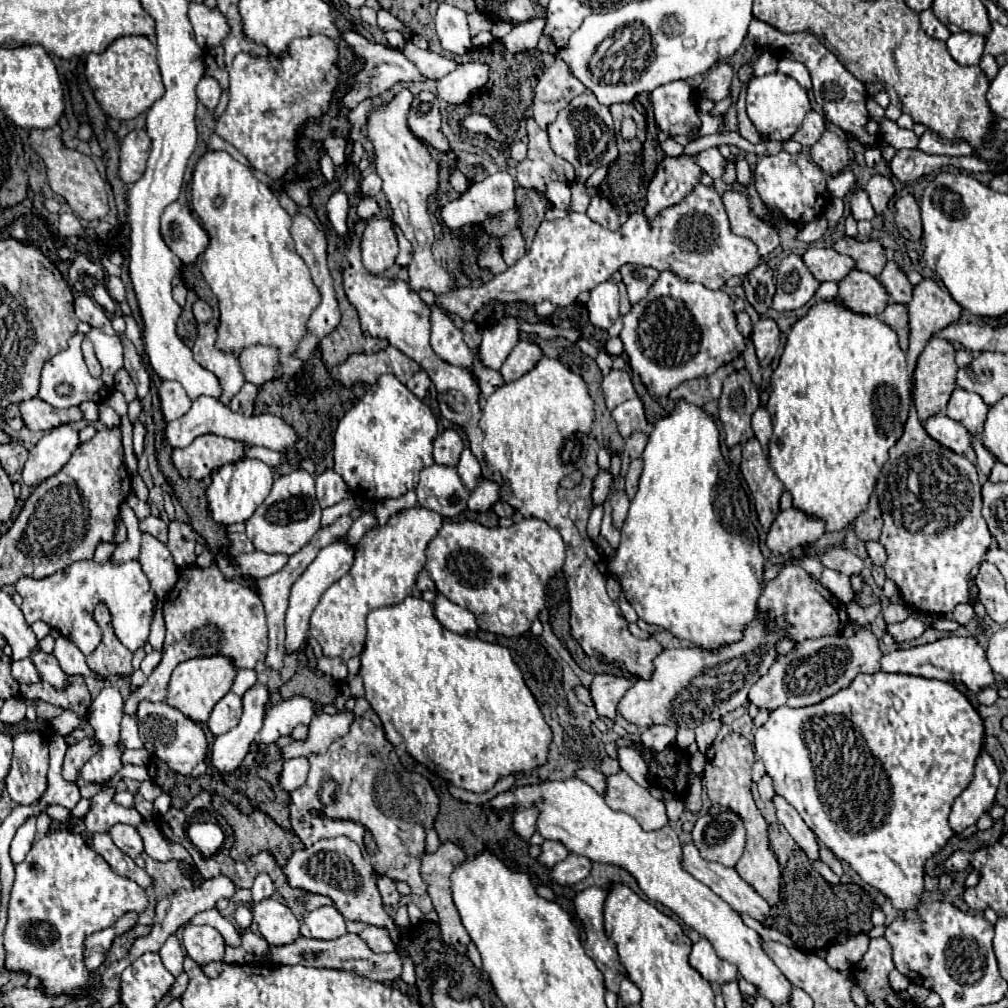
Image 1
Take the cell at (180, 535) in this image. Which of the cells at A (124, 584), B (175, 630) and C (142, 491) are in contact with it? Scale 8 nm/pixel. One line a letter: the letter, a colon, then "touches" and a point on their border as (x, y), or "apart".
A: apart
B: touches (187, 566)
C: apart

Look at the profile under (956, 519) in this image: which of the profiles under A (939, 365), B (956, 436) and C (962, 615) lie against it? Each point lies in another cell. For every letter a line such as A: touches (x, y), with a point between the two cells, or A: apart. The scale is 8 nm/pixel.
A: touches (917, 414)
B: touches (939, 442)
C: touches (956, 606)

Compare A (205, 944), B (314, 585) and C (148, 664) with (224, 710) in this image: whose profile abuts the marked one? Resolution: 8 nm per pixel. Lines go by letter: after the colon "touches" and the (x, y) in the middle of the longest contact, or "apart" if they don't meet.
A: apart
B: apart
C: apart

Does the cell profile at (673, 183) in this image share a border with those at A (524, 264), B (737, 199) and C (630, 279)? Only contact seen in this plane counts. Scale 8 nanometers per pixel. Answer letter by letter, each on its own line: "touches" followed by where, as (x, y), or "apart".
A: touches (669, 206)
B: apart
C: apart

